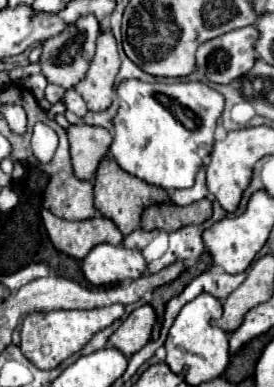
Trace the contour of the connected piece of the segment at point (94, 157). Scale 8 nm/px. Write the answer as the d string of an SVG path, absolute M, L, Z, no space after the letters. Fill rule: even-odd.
M69 125L67 137L71 145L71 163L73 173L79 179L93 179L101 159L107 155L113 135L109 129L95 127L95 125Z

